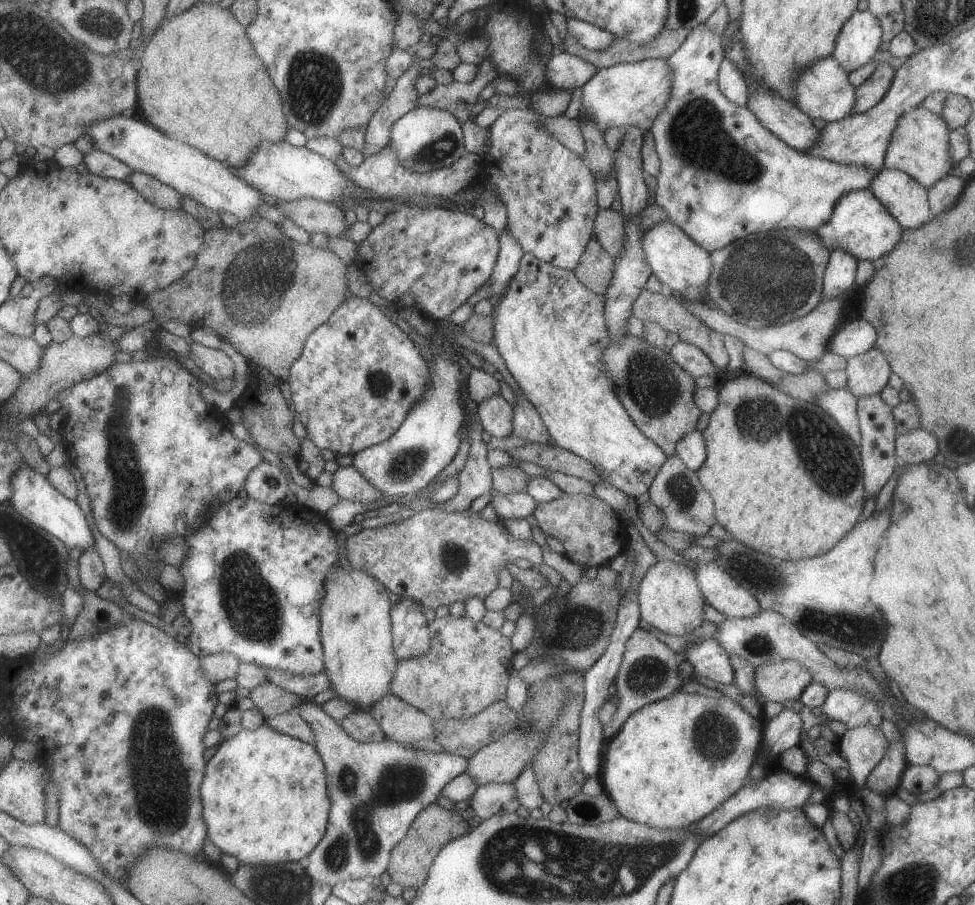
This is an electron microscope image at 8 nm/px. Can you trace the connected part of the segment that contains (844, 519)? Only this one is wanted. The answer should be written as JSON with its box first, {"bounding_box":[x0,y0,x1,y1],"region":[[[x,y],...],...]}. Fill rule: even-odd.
{"bounding_box":[696,372,866,560],"region":[[[742,372],[741,375],[731,378],[731,380],[725,380],[725,383],[719,386],[718,399],[717,408],[713,409],[709,415],[707,426],[701,432],[706,446],[706,457],[696,472],[702,487],[713,499],[716,523],[724,528],[727,537],[735,538],[736,541],[757,550],[757,552],[763,552],[763,554],[769,554],[769,556],[775,556],[781,560],[799,560],[799,558],[811,558],[825,554],[861,518],[859,514],[863,510],[866,496],[863,488],[860,447],[855,446],[855,443],[846,434],[843,434],[843,429],[839,428],[835,420],[829,414],[825,414],[822,408],[817,408],[815,404],[795,400],[792,396],[781,392],[776,386],[761,380],[754,374]],[[803,462],[807,462],[807,470],[809,470],[809,466],[813,466],[813,470],[817,474],[809,474],[805,470]]]}

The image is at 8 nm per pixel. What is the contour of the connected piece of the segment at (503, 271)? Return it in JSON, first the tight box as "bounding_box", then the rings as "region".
{"bounding_box":[489,228,526,311],"region":[[[508,228],[503,230],[503,232],[500,232],[500,241],[501,250],[499,260],[497,261],[494,273],[490,278],[491,296],[489,296],[489,300],[493,305],[492,311],[494,311],[494,306],[496,305],[496,302],[501,298],[501,296],[503,296],[503,294],[505,294],[505,291],[509,288],[509,284],[511,284],[511,281],[513,280],[513,278],[515,278],[515,275],[518,273],[518,270],[520,269],[521,259],[525,256],[526,253],[526,250],[516,241],[514,234]]]}

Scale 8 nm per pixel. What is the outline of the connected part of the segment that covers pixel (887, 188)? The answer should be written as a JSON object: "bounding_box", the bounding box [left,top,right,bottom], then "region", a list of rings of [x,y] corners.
{"bounding_box":[868,167,933,230],"region":[[[883,167],[869,181],[868,188],[903,230],[916,229],[933,215],[926,189],[905,172]]]}

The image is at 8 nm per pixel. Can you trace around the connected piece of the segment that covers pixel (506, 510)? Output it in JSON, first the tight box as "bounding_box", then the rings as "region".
{"bounding_box":[490,488,539,519],"region":[[[493,488],[490,504],[493,506],[497,516],[501,519],[523,518],[534,514],[539,504],[527,492],[515,493],[513,495],[499,492]]]}

